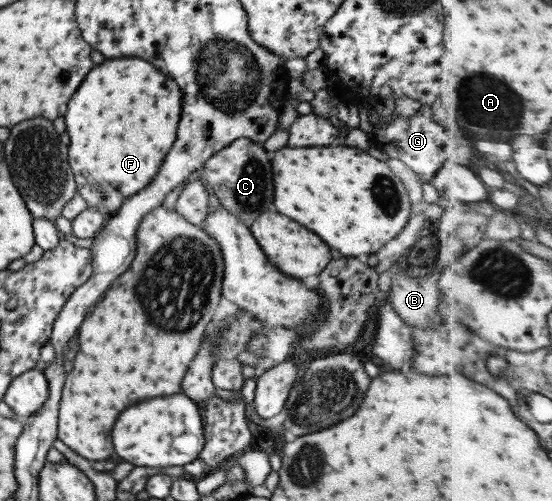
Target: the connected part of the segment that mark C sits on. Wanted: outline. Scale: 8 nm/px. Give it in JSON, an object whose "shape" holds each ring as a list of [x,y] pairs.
{"shape":[[[236,139],[213,156],[209,156],[199,172],[205,178],[207,186],[213,190],[213,196],[217,198],[219,205],[231,216],[236,216],[247,228],[255,222],[259,214],[271,208],[273,184],[267,158],[269,153],[261,144],[248,139]]]}

